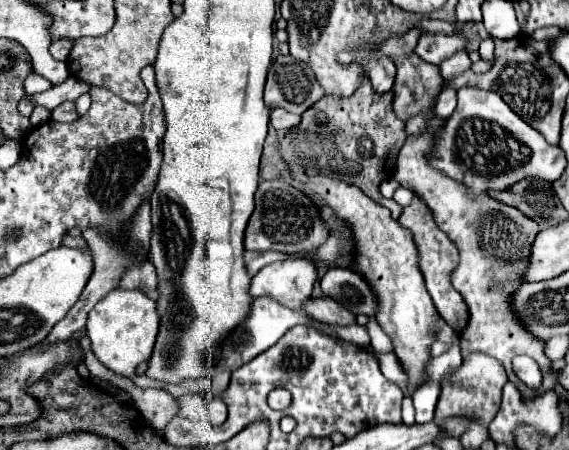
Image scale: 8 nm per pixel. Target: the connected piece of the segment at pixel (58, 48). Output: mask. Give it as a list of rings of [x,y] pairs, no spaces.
[[[60,39],[60,41],[52,43],[50,53],[52,53],[54,59],[58,59],[58,61],[66,61],[70,49],[72,49],[72,41],[70,41],[70,39]]]

